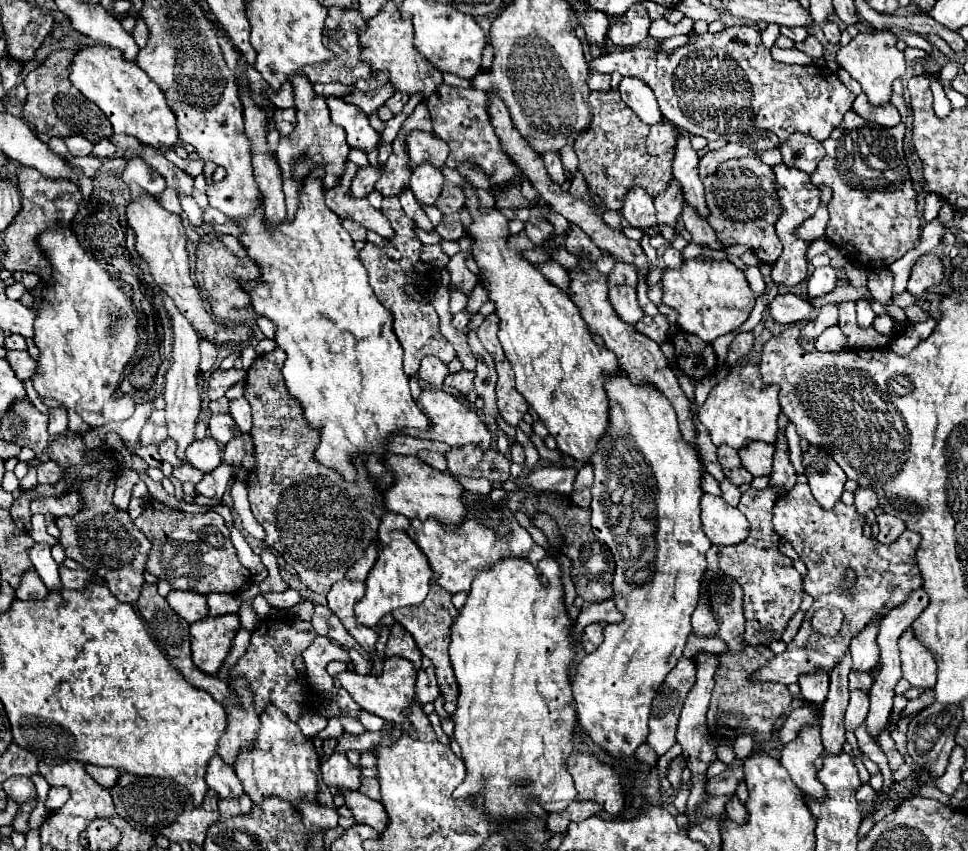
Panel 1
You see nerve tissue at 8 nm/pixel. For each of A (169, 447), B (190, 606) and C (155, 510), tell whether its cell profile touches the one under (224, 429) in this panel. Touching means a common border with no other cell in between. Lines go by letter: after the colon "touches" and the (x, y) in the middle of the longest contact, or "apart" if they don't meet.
A: apart
B: apart
C: apart

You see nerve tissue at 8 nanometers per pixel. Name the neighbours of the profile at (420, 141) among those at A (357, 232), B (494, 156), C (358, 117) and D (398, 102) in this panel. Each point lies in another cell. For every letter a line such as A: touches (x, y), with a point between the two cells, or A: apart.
A: apart
B: touches (446, 144)
C: apart
D: apart

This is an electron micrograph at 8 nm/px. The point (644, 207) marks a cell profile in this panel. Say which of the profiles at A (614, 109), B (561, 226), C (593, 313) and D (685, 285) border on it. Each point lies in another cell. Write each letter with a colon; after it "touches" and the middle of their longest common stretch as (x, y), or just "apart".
A: touches (636, 187)
B: apart
C: apart
D: apart

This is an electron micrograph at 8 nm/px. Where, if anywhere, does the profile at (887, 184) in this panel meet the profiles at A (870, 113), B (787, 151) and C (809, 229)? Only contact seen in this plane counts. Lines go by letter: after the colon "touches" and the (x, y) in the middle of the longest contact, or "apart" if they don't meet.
A: touches (874, 122)
B: touches (820, 159)
C: touches (828, 217)

